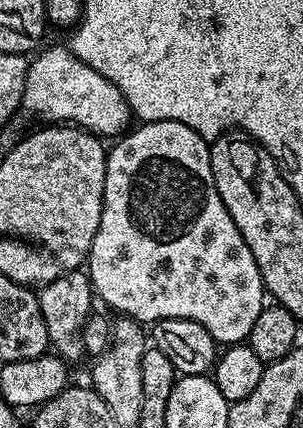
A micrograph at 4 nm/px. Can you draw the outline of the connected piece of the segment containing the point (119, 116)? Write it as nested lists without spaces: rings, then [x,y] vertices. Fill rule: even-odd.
[[[63,45],[36,53],[28,63],[22,109],[53,124],[74,124],[101,138],[120,137],[129,127],[133,115],[123,94],[111,81]],[[129,124],[129,125],[128,125]]]

